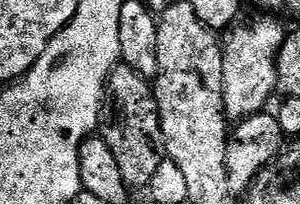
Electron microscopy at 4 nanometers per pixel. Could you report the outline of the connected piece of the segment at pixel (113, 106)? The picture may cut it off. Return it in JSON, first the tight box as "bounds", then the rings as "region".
{"bounds":[98,64,166,187],"region":[[[117,64],[108,77],[108,84],[104,86],[104,107],[100,110],[98,133],[104,138],[110,151],[114,151],[124,181],[130,187],[151,186],[154,171],[158,171],[158,167],[162,167],[166,160],[162,123],[149,78],[143,77],[130,65]]]}

